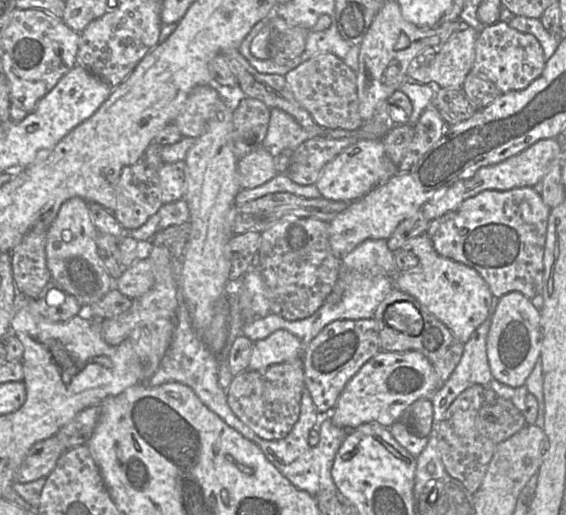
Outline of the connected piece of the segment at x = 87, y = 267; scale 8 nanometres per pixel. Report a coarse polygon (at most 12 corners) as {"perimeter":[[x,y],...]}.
{"perimeter":[[63,203],[46,230],[58,289],[92,317],[112,289],[89,203]]}

